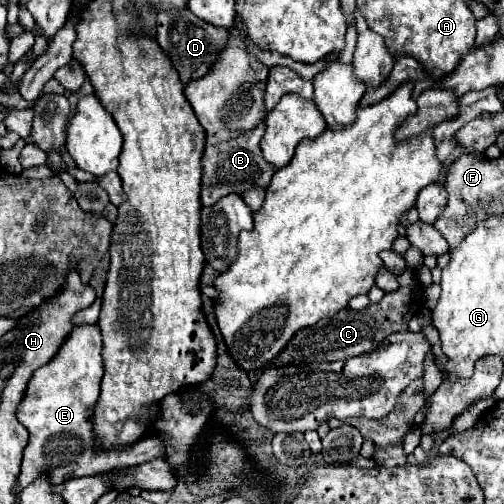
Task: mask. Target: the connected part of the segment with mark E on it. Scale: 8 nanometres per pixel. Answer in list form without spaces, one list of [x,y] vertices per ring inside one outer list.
[[[78,325],[70,333],[70,337],[60,347],[58,355],[46,363],[42,369],[36,369],[30,385],[26,389],[26,397],[18,405],[18,421],[28,429],[30,439],[24,449],[22,471],[16,483],[16,493],[34,481],[38,473],[46,471],[52,475],[52,483],[58,485],[62,481],[74,477],[86,477],[110,471],[114,467],[138,465],[150,459],[166,459],[166,445],[160,435],[150,433],[142,441],[126,447],[126,449],[102,449],[94,443],[92,433],[92,407],[100,395],[100,381],[104,375],[102,367],[102,335],[100,327],[94,325]]]

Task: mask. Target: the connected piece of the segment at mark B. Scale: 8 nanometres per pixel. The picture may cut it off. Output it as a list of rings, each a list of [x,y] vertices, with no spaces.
[[[262,119],[254,129],[238,135],[236,139],[230,141],[222,141],[218,145],[208,145],[204,149],[204,157],[202,157],[202,205],[216,205],[222,197],[236,193],[236,195],[244,195],[246,189],[250,187],[268,187],[272,175],[276,173],[274,165],[270,165],[264,157],[262,157],[262,149],[260,149],[260,139],[264,135],[264,125],[266,121]]]

